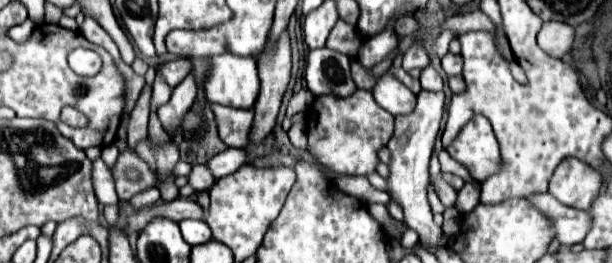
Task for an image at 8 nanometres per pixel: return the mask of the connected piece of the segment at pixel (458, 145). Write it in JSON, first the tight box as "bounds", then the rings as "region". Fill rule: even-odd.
{"bounds":[447,114,501,182],"region":[[[475,114],[475,118],[461,128],[447,152],[461,162],[477,182],[485,182],[485,178],[501,170],[497,138],[489,120],[481,114]]]}

